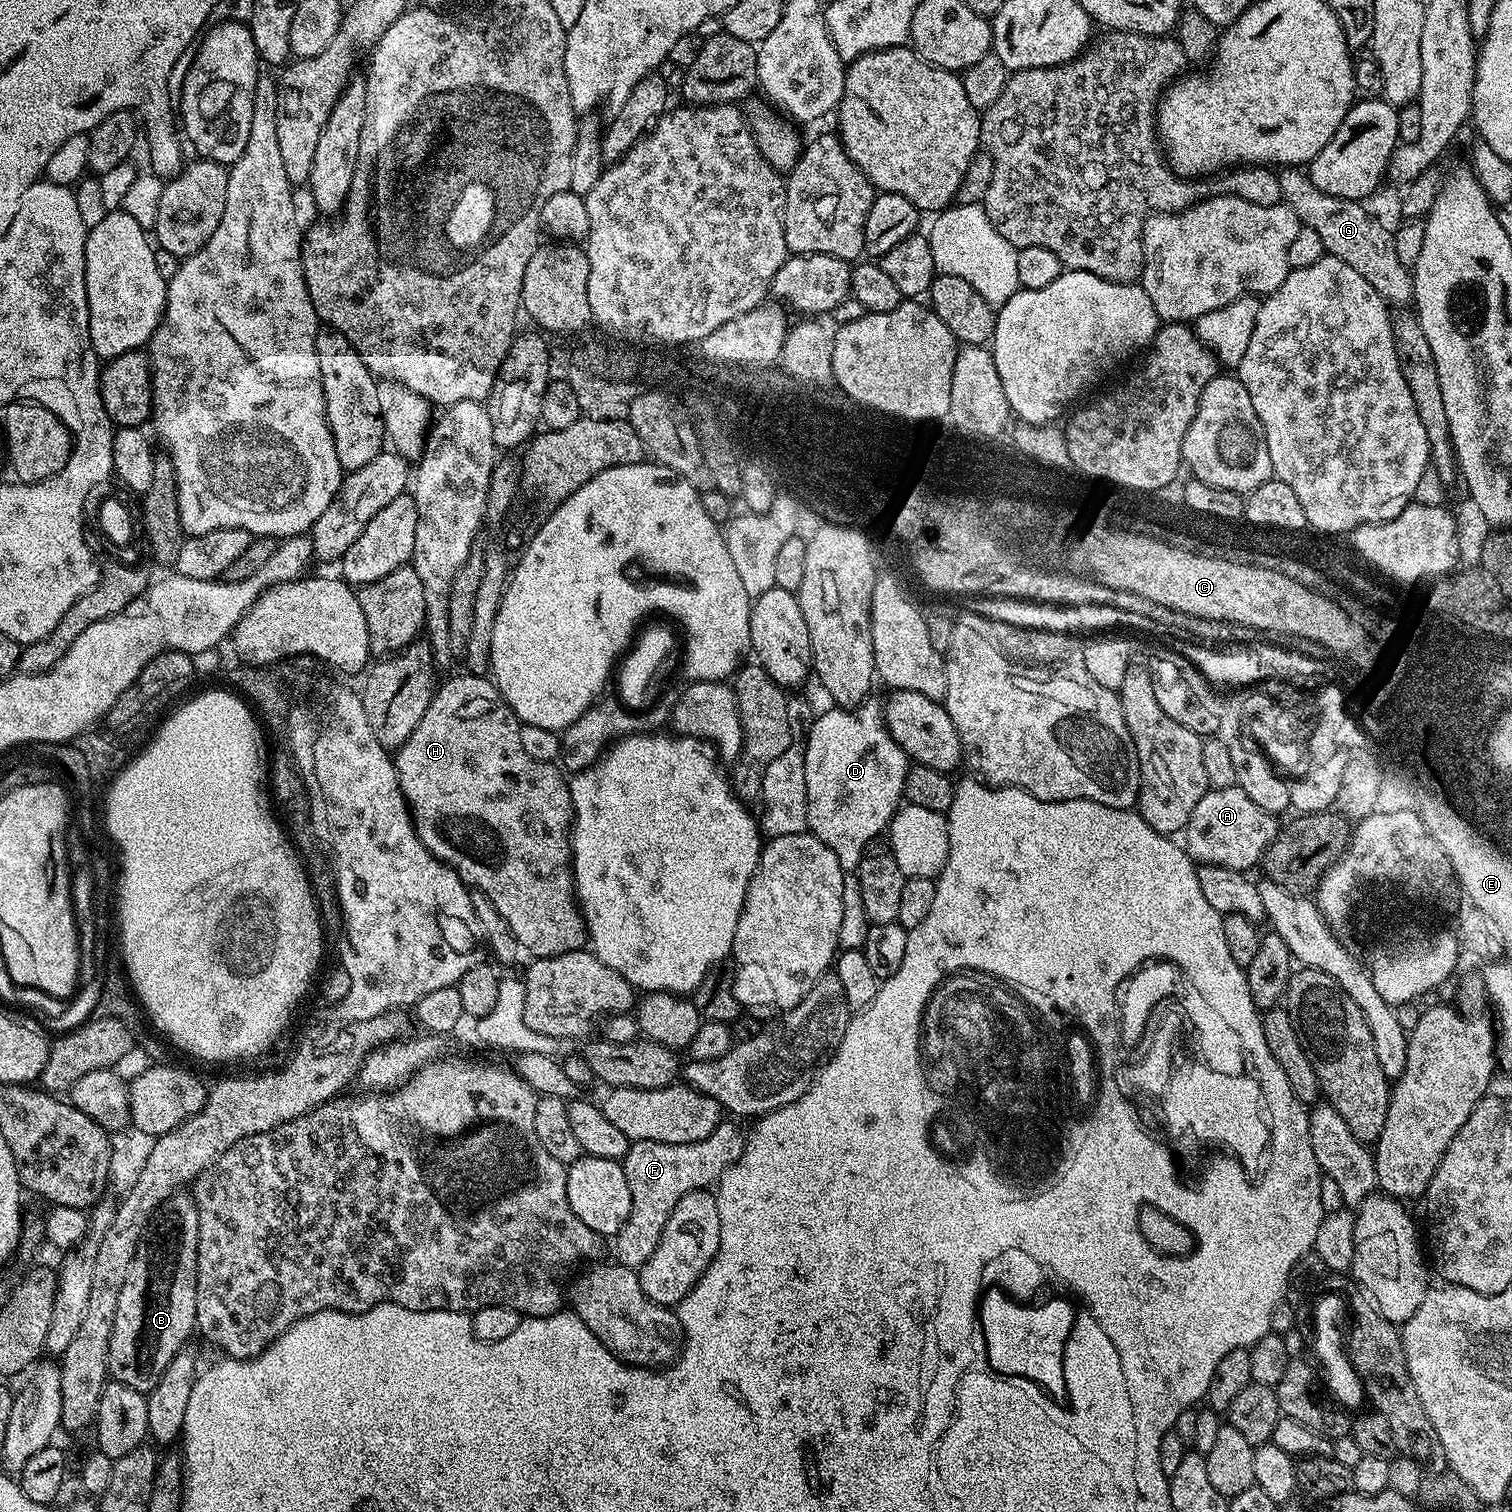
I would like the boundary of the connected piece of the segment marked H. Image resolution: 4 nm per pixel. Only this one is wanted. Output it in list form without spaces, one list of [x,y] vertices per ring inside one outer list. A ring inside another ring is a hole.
[[[463,674],[464,676],[452,676],[444,685],[435,689],[432,701],[426,706],[426,714],[422,714],[422,722],[414,726],[414,734],[406,738],[401,748],[395,749],[394,763],[396,777],[400,783],[400,789],[404,800],[412,813],[412,823],[416,825],[418,838],[442,863],[447,864],[460,876],[465,884],[475,891],[486,894],[490,902],[494,902],[494,910],[506,918],[506,926],[518,938],[518,942],[524,947],[525,953],[533,957],[557,956],[567,952],[579,952],[585,947],[588,930],[584,927],[584,916],[580,913],[580,905],[576,898],[576,884],[572,880],[572,841],[570,829],[572,827],[572,795],[568,789],[569,781],[564,780],[565,773],[556,764],[538,762],[526,754],[522,746],[521,722],[512,713],[511,706],[502,698],[495,683],[484,674]]]

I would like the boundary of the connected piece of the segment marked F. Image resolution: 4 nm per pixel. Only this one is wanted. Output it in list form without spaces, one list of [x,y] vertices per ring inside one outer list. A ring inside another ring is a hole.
[[[722,1122],[714,1134],[693,1144],[663,1144],[649,1140],[629,1143],[622,1163],[626,1182],[630,1186],[632,1205],[622,1230],[614,1237],[615,1263],[622,1268],[639,1270],[646,1258],[654,1254],[658,1238],[662,1238],[662,1230],[674,1206],[678,1206],[686,1193],[715,1185],[724,1171],[743,1154],[745,1139],[745,1133],[742,1128],[740,1132],[738,1125]]]

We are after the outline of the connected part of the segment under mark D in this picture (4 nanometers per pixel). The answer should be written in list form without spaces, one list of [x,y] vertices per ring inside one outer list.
[[[869,698],[856,708],[842,708],[839,706],[829,707],[829,712],[821,711],[812,721],[812,729],[806,734],[804,745],[804,761],[806,762],[806,798],[808,799],[808,831],[819,838],[838,858],[838,862],[843,866],[845,873],[855,873],[857,866],[860,865],[860,859],[868,845],[877,839],[876,836],[885,831],[888,825],[892,823],[892,815],[897,808],[901,807],[902,797],[904,795],[904,779],[910,767],[908,755],[894,742],[894,738],[889,734],[887,726],[884,725],[884,709],[879,703],[875,704],[875,699]]]

